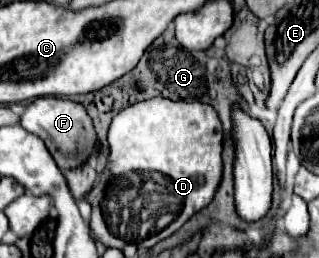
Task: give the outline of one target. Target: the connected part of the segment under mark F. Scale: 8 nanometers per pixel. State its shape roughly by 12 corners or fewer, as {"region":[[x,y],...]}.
{"region":[[33,100],[21,126],[39,136],[61,170],[95,150],[91,118],[77,102]]}

